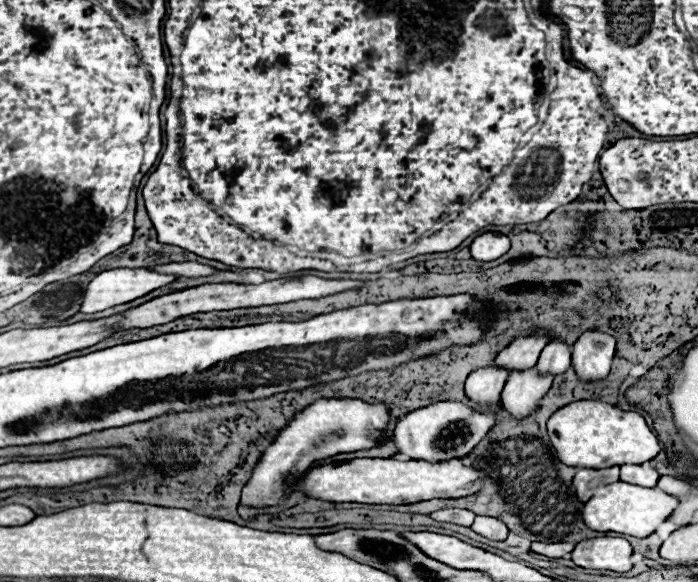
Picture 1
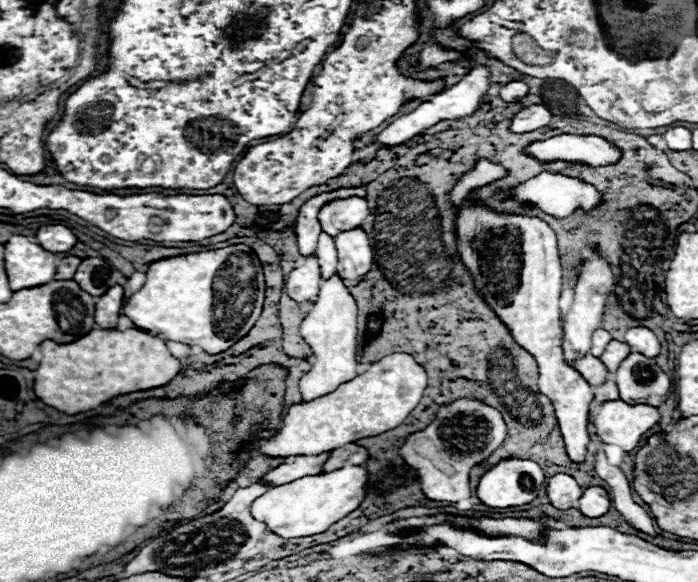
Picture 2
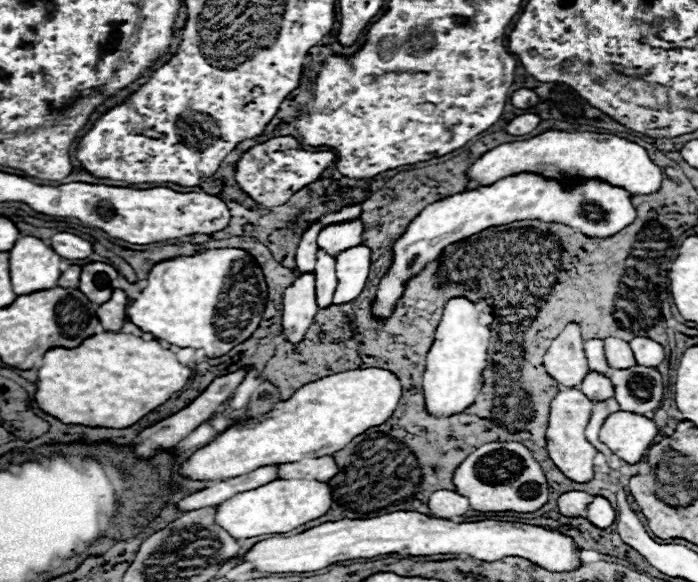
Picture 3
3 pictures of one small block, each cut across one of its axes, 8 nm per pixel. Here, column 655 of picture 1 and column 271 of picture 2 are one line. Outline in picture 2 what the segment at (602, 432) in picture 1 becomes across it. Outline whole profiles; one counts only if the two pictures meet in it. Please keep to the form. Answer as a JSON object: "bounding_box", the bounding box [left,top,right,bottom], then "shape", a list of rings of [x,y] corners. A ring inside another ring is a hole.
{"bounding_box":[258,354,426,458],"shape":[[[390,354],[374,362],[366,372],[340,384],[334,392],[310,402],[288,406],[282,428],[258,440],[258,452],[274,458],[316,456],[360,438],[384,434],[400,426],[420,402],[426,388],[426,372],[410,354]]]}

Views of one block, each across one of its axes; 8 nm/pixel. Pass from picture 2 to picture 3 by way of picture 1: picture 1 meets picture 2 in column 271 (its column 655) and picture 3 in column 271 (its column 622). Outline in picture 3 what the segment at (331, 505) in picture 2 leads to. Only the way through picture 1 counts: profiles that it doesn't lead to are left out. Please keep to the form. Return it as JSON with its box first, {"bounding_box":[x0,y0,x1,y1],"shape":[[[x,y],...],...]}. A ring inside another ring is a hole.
{"bounding_box":[216,480,332,540],"shape":[[[274,480],[254,490],[240,492],[218,506],[216,524],[228,530],[234,538],[244,540],[262,534],[284,534],[310,520],[324,516],[332,504],[328,482],[318,480]]]}

